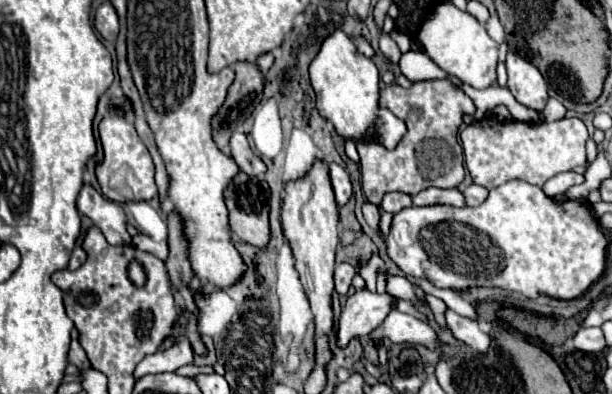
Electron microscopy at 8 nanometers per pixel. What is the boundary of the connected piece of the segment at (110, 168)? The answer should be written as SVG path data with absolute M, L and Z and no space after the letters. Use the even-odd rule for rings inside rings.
M103 116L103 120L99 122L99 140L103 144L103 162L97 164L95 168L95 174L97 174L97 180L101 184L101 192L103 196L107 196L109 200L115 200L115 202L141 202L141 200L151 200L157 196L157 186L155 186L155 180L153 180L153 174L155 174L155 166L153 166L153 160L151 160L151 154L147 150L147 146L141 142L141 138L137 136L137 130L131 122L127 122L125 118L121 116ZM125 170L123 174L123 182L119 186L111 186L111 176ZM121 190L129 190L131 198L127 198L127 194L121 194Z

